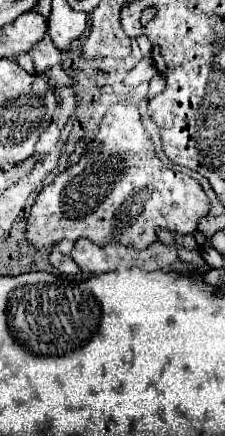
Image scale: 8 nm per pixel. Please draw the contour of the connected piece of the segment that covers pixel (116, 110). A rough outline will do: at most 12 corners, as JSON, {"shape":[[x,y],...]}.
{"shape":[[133,102],[31,208],[37,250],[193,234],[197,180],[163,166]]}

